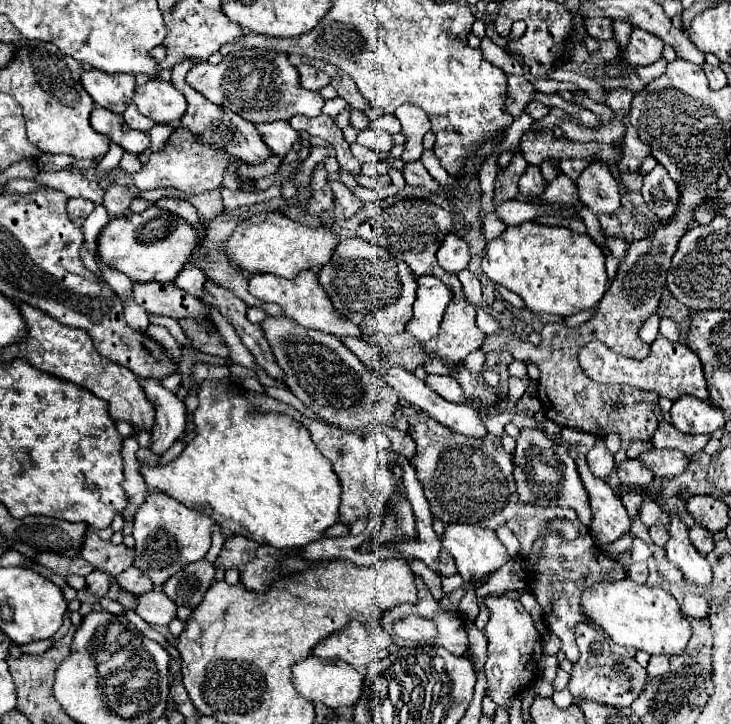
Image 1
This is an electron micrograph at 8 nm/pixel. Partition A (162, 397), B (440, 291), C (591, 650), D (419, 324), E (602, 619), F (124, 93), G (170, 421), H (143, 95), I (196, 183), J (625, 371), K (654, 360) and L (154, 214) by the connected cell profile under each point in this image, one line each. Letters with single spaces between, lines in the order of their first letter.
A G
B D
C
E
F
H
I
J K
L

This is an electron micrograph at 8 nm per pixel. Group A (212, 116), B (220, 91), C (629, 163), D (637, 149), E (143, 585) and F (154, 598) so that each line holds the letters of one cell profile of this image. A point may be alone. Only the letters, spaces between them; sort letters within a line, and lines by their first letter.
A
B
C D
E
F

